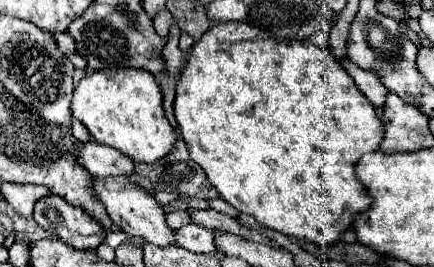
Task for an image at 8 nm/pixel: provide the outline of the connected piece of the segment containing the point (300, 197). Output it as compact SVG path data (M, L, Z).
M219 22L213 28L209 28L201 40L193 44L187 56L185 70L177 84L177 96L175 96L175 118L179 122L179 130L183 140L189 146L191 160L197 162L211 186L219 192L223 200L227 200L233 208L237 208L241 214L253 216L261 226L277 230L289 238L299 238L305 244L315 244L323 250L335 246L343 232L351 228L353 216L359 212L365 212L371 206L371 196L363 188L363 184L355 176L355 162L367 154L379 150L379 144L383 140L383 124L375 114L375 108L371 102L359 92L351 76L345 72L345 68L331 56L328 48L317 48L309 42L287 42L271 36L269 32L249 26L245 22Z

